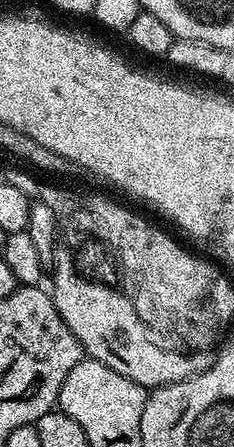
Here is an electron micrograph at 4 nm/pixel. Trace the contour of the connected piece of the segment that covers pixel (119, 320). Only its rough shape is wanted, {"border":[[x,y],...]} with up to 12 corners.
{"border":[[57,258],[50,293],[85,355],[155,388],[212,366],[167,350],[132,300]]}

